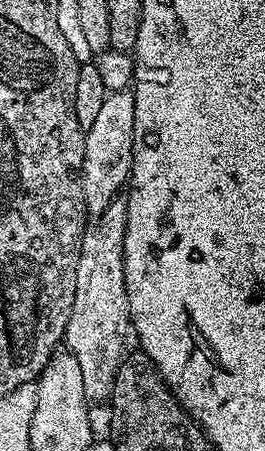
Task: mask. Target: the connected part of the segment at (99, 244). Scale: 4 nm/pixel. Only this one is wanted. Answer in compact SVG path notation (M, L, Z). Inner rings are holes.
M125 198L113 199L108 209L97 216L95 223L98 224L87 226L76 265L76 301L66 326L64 347L76 357L84 393L94 405L109 400L114 374L124 358L122 342L132 323L124 281L124 229L127 221Z

